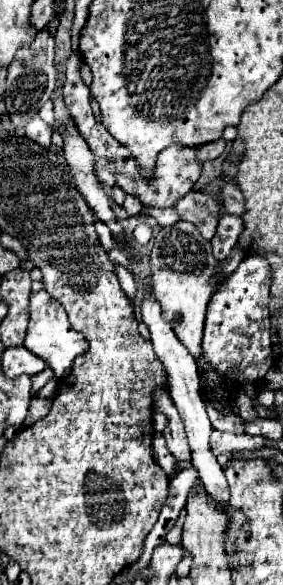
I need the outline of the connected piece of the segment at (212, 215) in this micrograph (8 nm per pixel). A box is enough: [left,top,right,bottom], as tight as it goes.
[176,192,222,240]

